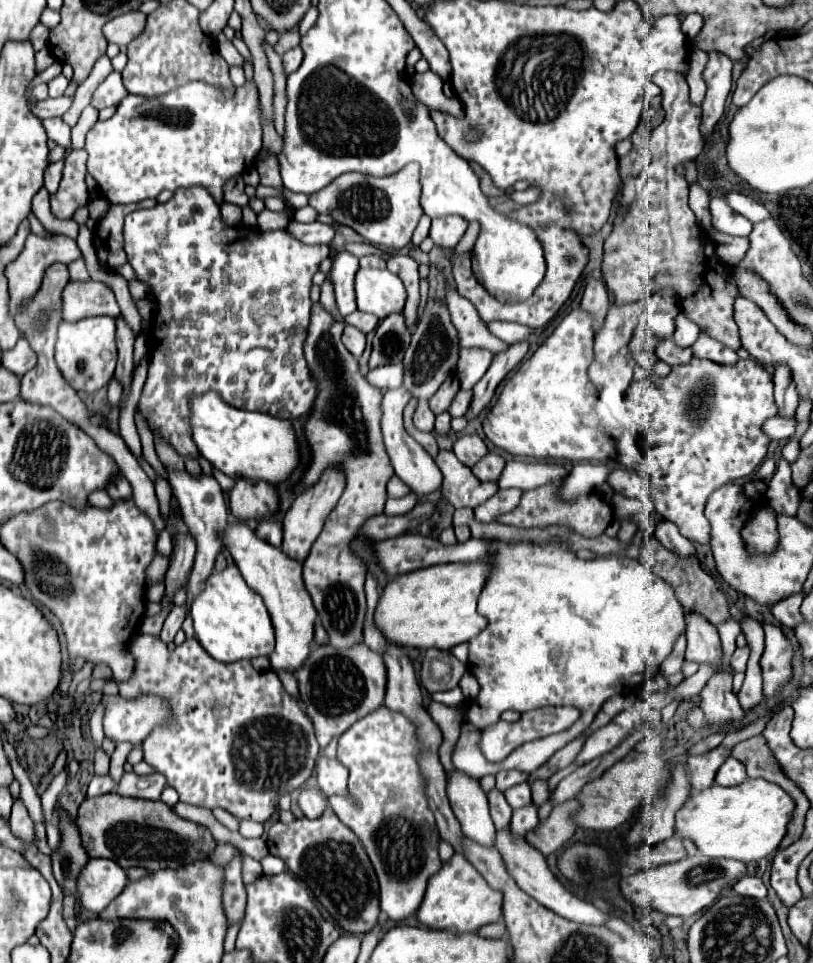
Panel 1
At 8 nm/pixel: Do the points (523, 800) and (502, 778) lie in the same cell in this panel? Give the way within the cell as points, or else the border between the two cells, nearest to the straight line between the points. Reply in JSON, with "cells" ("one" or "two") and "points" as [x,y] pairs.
{"cells":"two","points":[[504,794],[505,792],[507,792],[509,788],[514,787],[514,785],[519,785],[520,783],[527,782]]}

